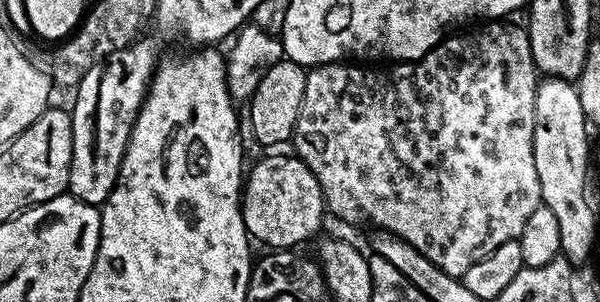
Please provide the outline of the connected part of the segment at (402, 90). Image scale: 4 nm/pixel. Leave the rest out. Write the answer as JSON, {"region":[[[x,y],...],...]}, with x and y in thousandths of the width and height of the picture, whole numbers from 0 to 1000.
{"region":[[[818,66],[800,99],[792,99],[787,113],[758,113],[740,123],[737,139],[730,139],[725,156],[717,166],[707,192],[697,192],[692,205],[660,205],[647,215],[647,232],[610,232],[605,212],[580,212],[578,205],[550,205],[540,219],[520,219],[512,232],[512,262],[508,265],[507,328],[502,331],[500,377],[495,384],[493,417],[488,447],[490,507],[510,543],[522,570],[522,583],[528,583],[528,609],[535,609],[535,636],[538,639],[538,666],[543,692],[552,695],[565,722],[573,722],[578,735],[592,735],[597,722],[607,722],[612,735],[620,735],[625,755],[647,775],[655,775],[672,801],[688,808],[688,821],[695,821],[695,834],[702,834],[715,861],[722,861],[722,874],[728,874],[728,887],[735,887],[742,901],[748,901],[757,921],[770,924],[775,901],[782,901],[782,887],[788,887],[788,874],[795,874],[795,861],[808,861],[808,848],[815,848],[822,834],[822,821],[832,818],[843,801],[857,801],[867,781],[875,755],[875,738],[882,728],[885,705],[893,695],[903,672],[902,649],[902,596],[895,583],[895,543],[888,543],[888,411],[892,407],[892,291],[895,281],[895,235],[892,202],[888,199],[888,172],[882,146],[882,119],[877,96],[870,83],[843,86],[847,76],[838,66]]]}

